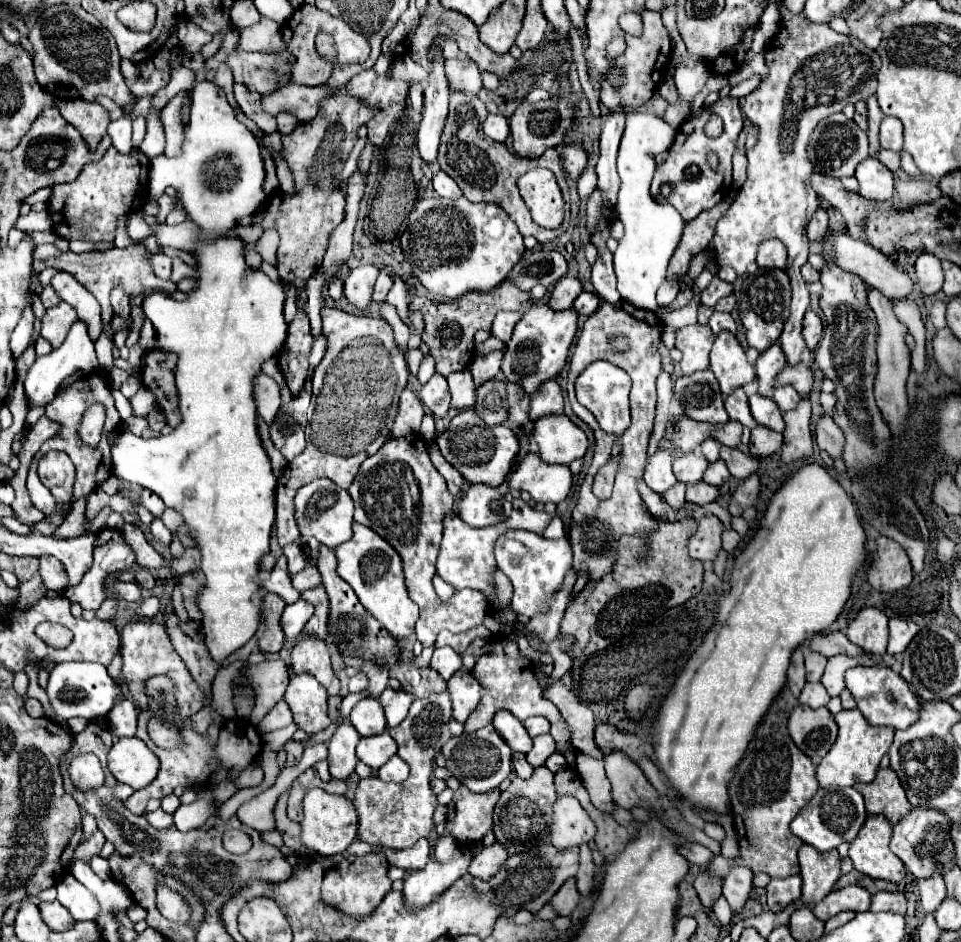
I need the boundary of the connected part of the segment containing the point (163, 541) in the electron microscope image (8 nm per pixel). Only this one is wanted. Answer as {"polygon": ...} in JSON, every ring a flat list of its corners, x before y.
{"polygon":[[154,519,154,523,150,525,150,531,152,531,152,537,154,537,154,541,158,541,160,545,170,545,170,541,172,541,172,533,164,527,164,523,160,521,160,519]]}

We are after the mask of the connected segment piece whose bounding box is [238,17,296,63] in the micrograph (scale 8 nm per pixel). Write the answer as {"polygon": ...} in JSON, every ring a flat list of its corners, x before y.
{"polygon":[[262,17,256,25,246,27,240,31,240,45,244,51,260,51,268,55,284,55,288,63,294,63,296,57,288,53,286,41,282,37,280,25,276,25,272,19]]}

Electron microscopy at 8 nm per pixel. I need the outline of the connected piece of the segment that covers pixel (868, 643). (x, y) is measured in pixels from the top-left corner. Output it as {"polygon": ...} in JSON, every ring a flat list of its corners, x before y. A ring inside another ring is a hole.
{"polygon":[[866,607,848,623,846,635,870,655,884,655,888,643,888,617,876,607]]}

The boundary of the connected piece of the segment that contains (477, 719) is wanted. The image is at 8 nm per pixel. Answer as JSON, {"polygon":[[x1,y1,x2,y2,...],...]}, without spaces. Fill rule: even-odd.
{"polygon":[[496,637,490,641,490,653,482,655,476,663,476,667,472,669,472,675,478,679,478,683,484,687,482,689,482,699,478,703,478,707,470,713,464,729,466,731,476,731,484,725,488,725,496,711,500,709,506,709,510,711,512,715,516,715,520,721,526,721,528,717,532,715,544,715,550,719,552,723,552,735,556,739,556,743,560,745,558,751,562,751,562,743,564,741,570,741,570,729,566,725,566,721,562,719,560,711,556,705,552,705,548,699,544,699,542,695,542,689,534,677,534,671,532,671,532,661,524,655,520,655,520,649,518,649,518,643,508,639,508,637]]}

